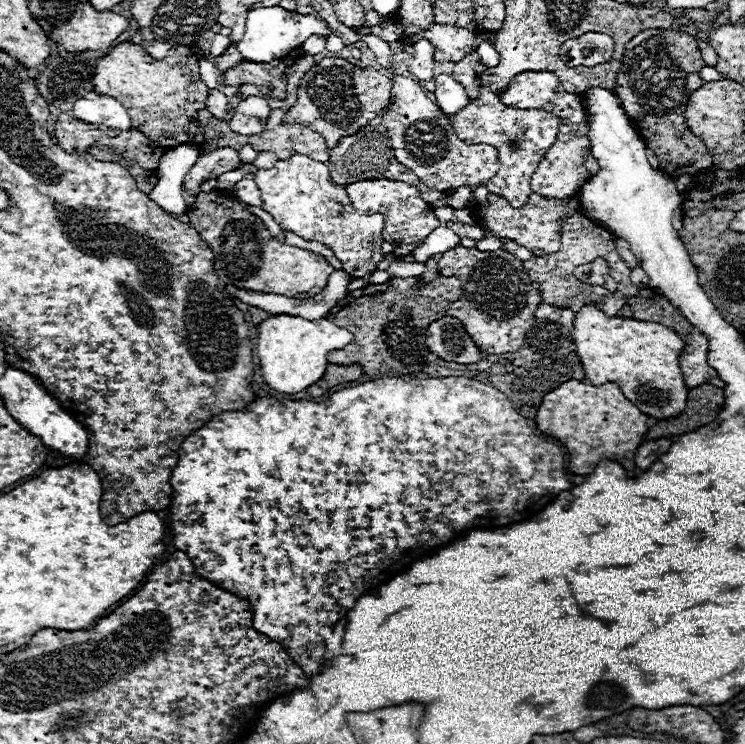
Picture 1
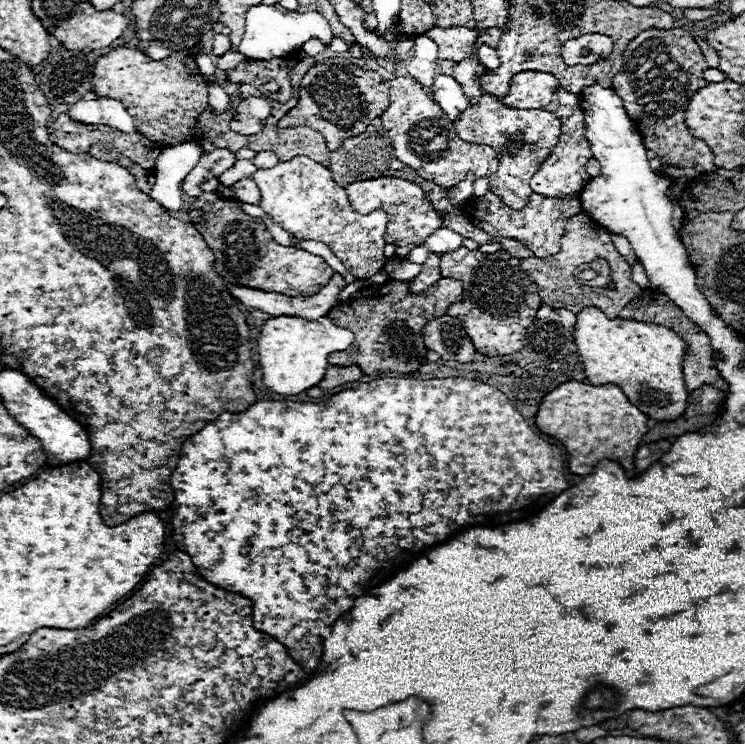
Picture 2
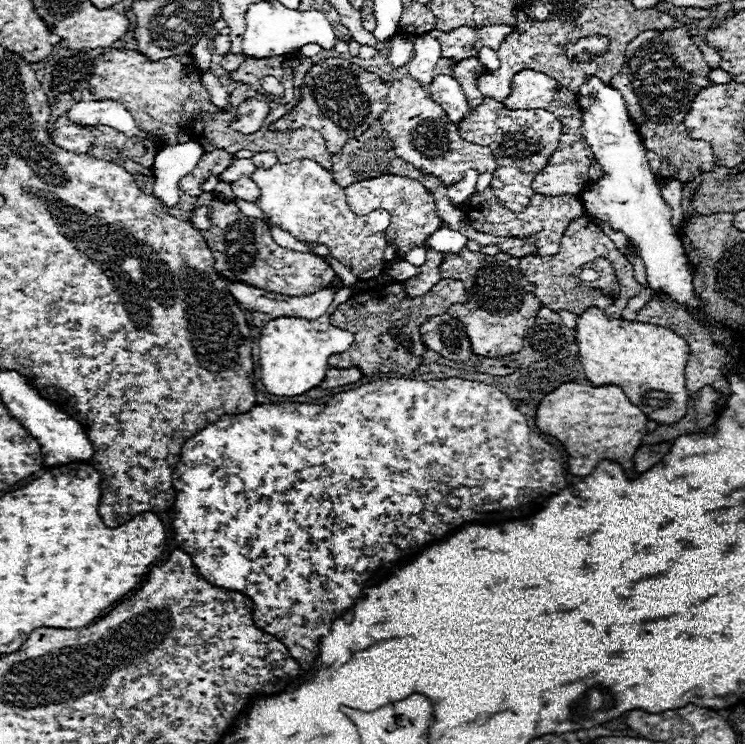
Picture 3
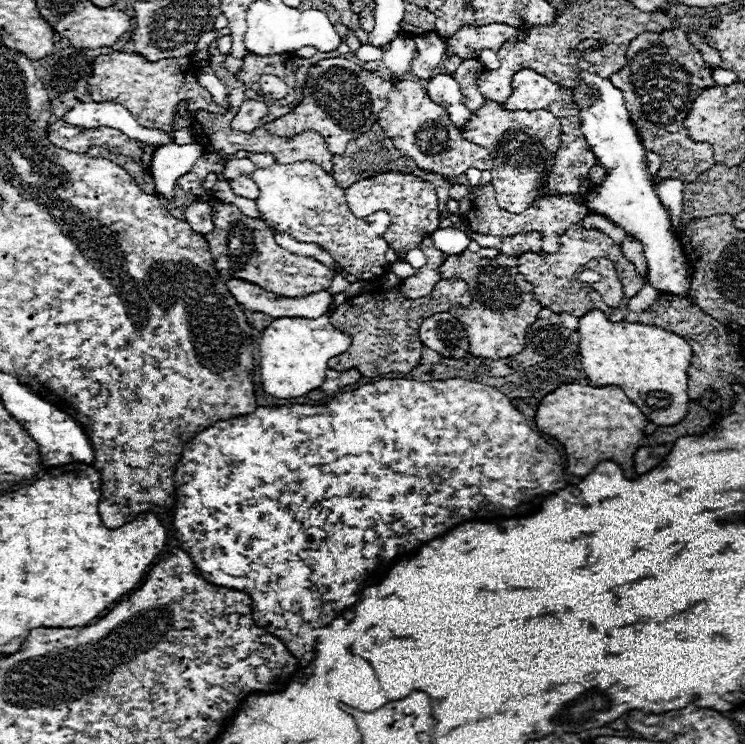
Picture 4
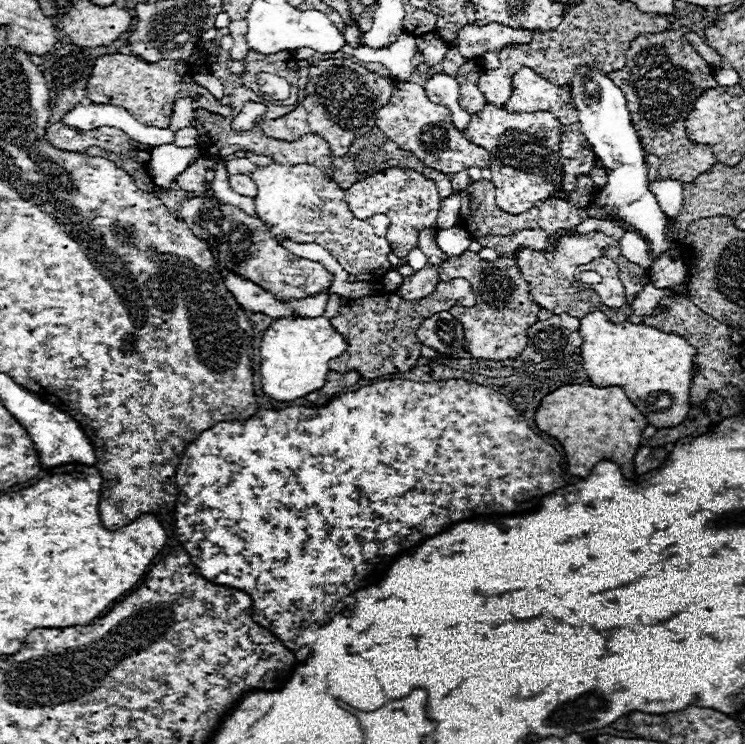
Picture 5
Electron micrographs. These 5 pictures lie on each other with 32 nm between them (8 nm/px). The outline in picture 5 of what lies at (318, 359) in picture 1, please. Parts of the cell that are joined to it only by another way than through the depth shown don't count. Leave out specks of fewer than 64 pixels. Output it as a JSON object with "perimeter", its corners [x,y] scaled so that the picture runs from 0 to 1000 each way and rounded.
{"perimeter":[[[376,427],[354,446],[349,460],[349,513],[352,527],[373,540],[389,540],[405,535],[421,524],[430,524],[438,513],[440,487],[464,470],[464,460],[446,441],[443,430],[427,427]]]}

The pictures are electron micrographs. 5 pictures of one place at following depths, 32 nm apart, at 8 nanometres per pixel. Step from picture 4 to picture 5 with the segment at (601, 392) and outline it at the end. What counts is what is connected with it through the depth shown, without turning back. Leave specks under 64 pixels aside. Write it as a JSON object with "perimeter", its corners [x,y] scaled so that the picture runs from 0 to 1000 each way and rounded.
{"perimeter":[[[765,516],[730,532],[719,551],[719,573],[752,591],[762,613],[762,634],[770,640],[789,640],[792,632],[808,621],[821,618],[832,626],[835,637],[848,645],[851,610],[859,602],[862,578],[870,573],[867,562],[843,538],[835,522],[797,522]]]}

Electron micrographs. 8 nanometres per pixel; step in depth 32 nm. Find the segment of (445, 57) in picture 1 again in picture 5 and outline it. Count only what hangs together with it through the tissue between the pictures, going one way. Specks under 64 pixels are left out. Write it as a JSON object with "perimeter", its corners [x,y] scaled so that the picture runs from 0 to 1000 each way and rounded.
{"perimeter":[[[655,32],[655,35],[623,35],[607,62],[617,65],[617,73],[626,78],[642,78],[650,67],[666,67],[666,73],[679,62],[693,59],[711,59],[714,43],[711,40],[690,40],[674,32]]]}

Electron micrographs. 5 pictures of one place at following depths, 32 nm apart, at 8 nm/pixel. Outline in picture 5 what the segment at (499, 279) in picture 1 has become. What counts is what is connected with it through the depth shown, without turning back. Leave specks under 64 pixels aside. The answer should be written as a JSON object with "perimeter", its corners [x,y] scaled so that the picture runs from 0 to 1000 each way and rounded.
{"perimeter":[[[623,339],[620,344],[607,344],[588,360],[591,376],[626,374],[642,395],[642,406],[634,414],[609,411],[604,422],[623,438],[626,473],[634,481],[647,484],[687,484],[698,478],[709,462],[709,441],[719,435],[725,411],[709,398],[709,382],[701,376],[690,347],[668,347],[666,352],[652,352],[636,339]]]}

